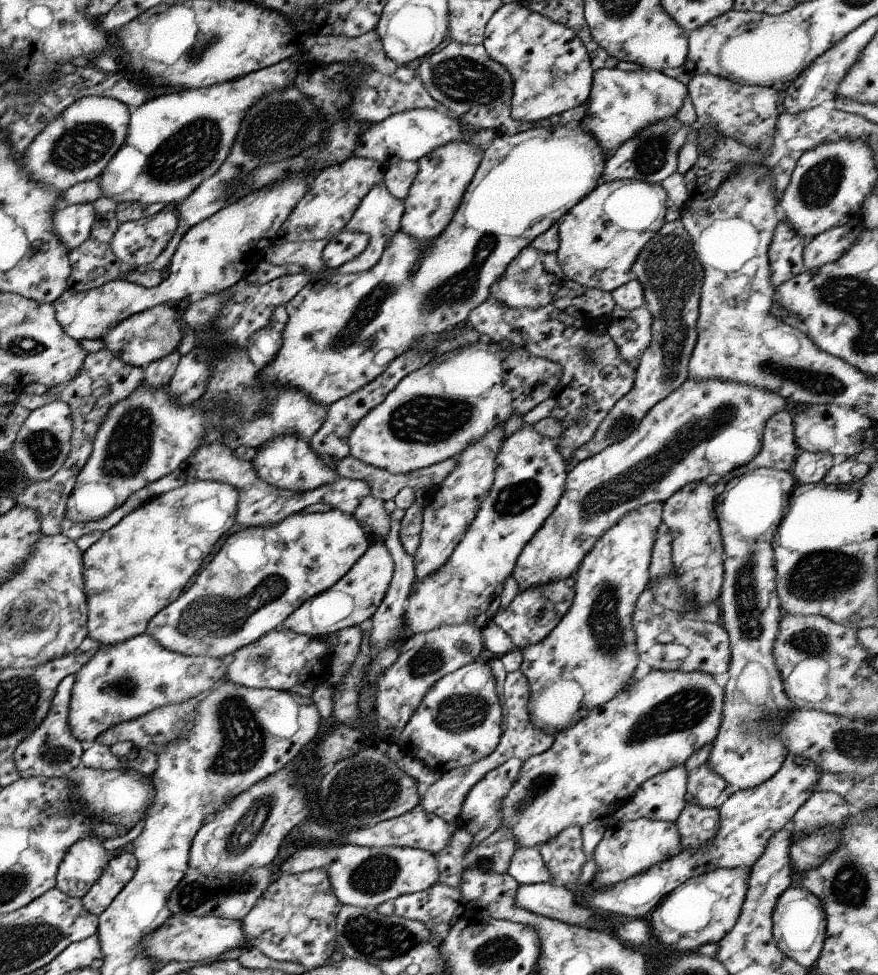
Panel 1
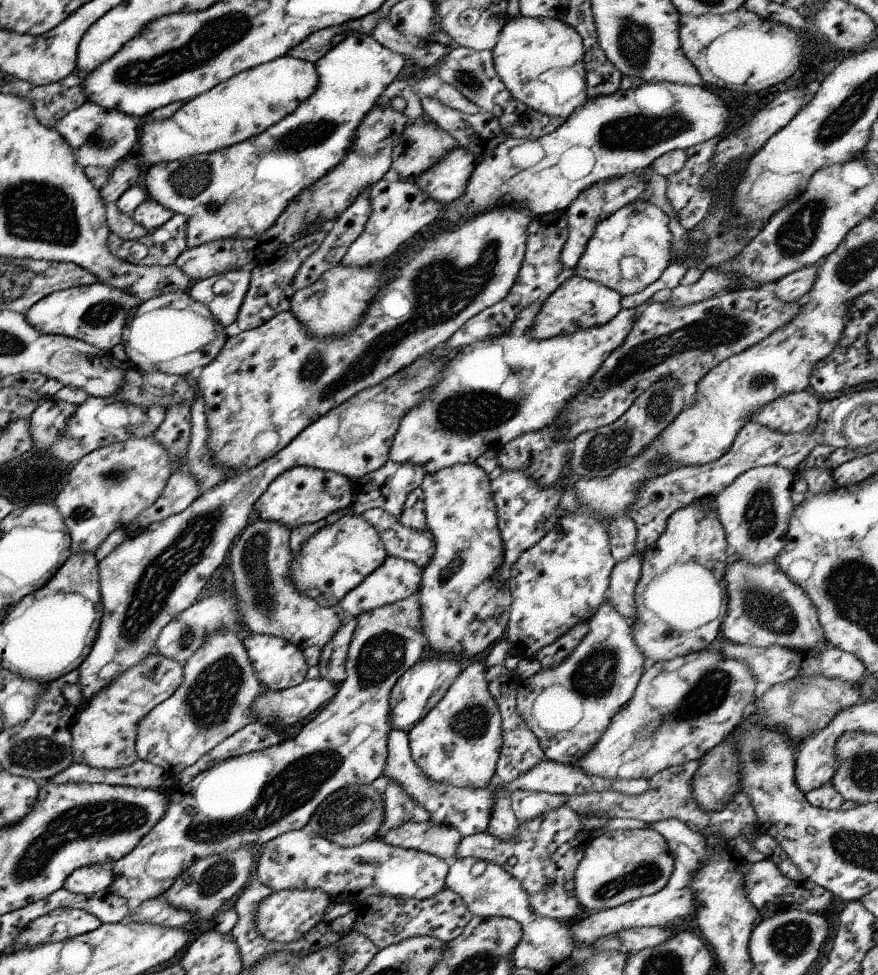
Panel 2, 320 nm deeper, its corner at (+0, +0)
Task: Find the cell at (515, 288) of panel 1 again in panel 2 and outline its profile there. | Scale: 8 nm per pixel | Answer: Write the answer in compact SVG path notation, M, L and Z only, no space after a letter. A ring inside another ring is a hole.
M636 172L625 174L623 177L611 178L605 182L593 183L590 187L583 189L566 207L568 220L568 237L562 246L560 262L564 267L575 268L578 258L584 251L589 237L593 234L594 228L602 220L611 216L618 208L625 206L639 198L645 186L644 179Z

